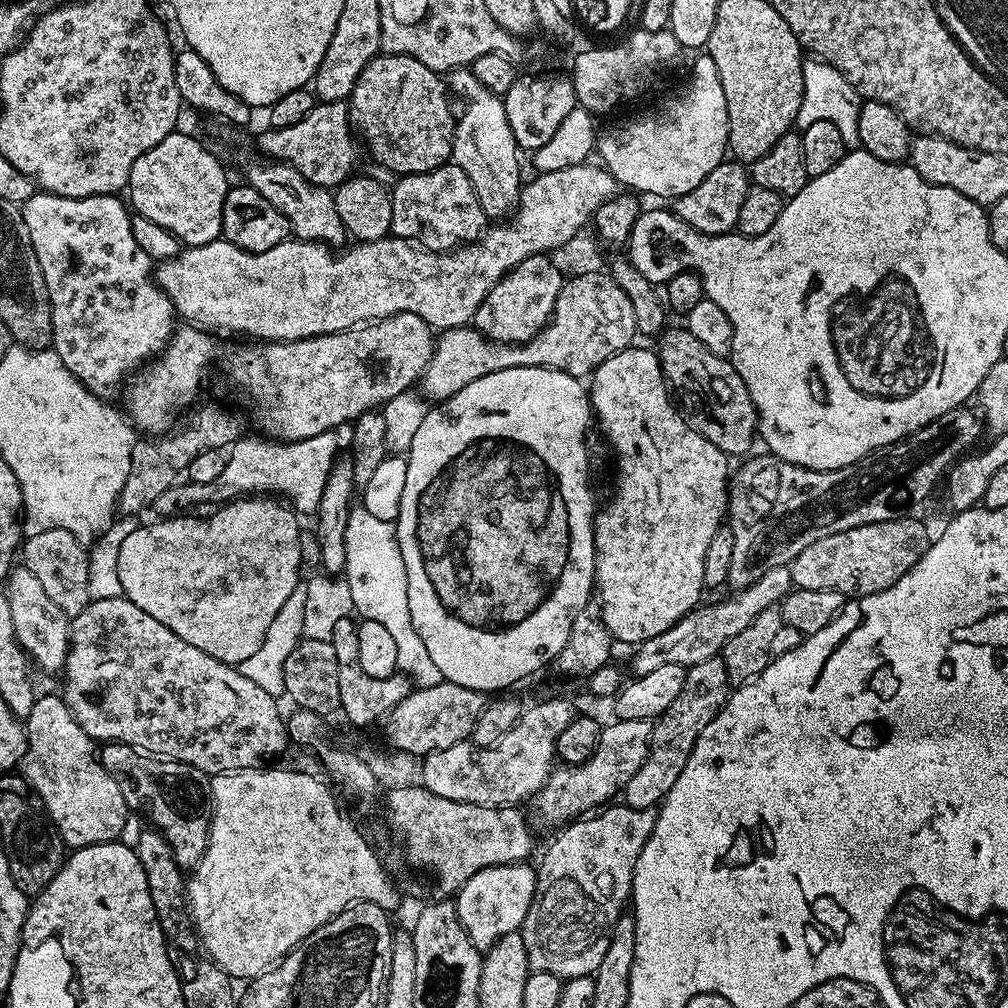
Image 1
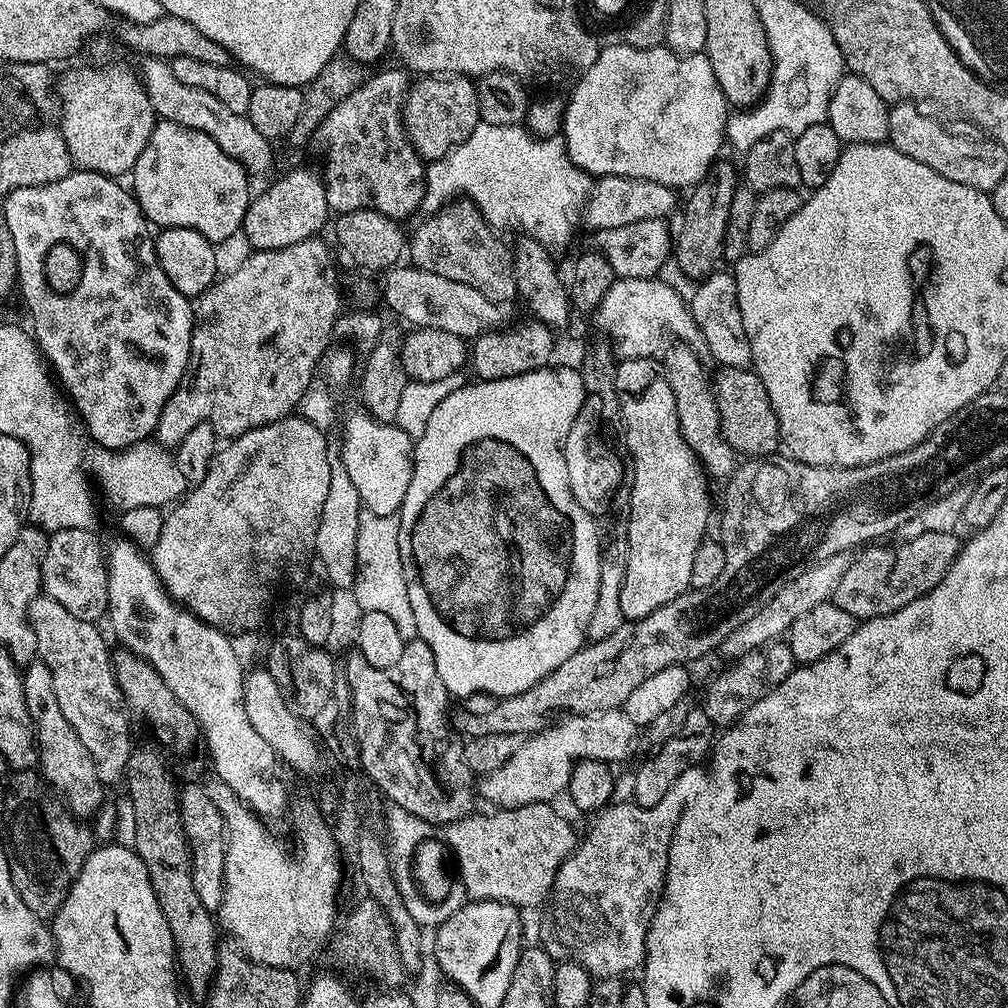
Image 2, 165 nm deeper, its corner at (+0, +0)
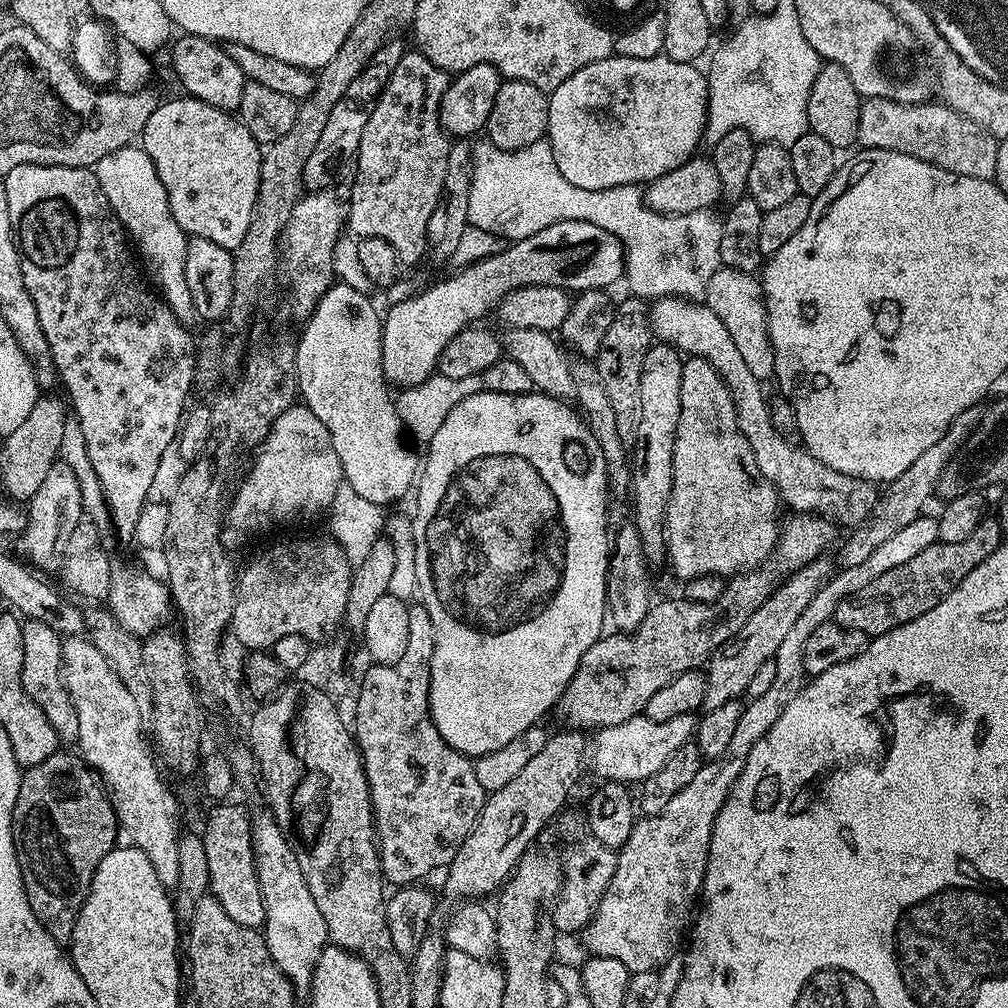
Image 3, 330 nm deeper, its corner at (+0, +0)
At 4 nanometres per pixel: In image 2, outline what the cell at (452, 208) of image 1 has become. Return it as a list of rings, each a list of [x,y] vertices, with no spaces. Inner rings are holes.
[[[457,198],[427,218],[429,220],[418,225],[416,233],[410,236],[410,260],[413,265],[472,286],[499,306],[506,305],[507,300],[517,299],[512,248],[496,237],[499,235],[491,224],[484,221],[483,214],[471,200]]]

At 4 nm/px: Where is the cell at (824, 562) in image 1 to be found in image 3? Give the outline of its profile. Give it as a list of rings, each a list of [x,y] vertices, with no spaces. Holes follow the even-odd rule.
[[[986,518],[966,538],[966,542],[939,542],[926,546],[922,554],[910,558],[910,562],[905,562],[903,566],[897,566],[895,570],[889,570],[882,574],[882,578],[870,582],[870,586],[862,586],[847,600],[843,600],[838,606],[834,620],[835,623],[846,626],[850,630],[862,630],[862,634],[868,637],[881,636],[938,606],[950,590],[974,570],[974,566],[981,564],[999,546],[1002,539],[1000,521],[996,518]]]

